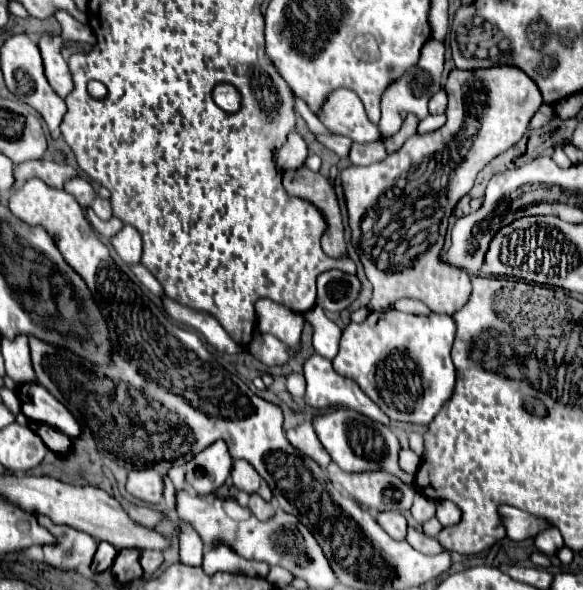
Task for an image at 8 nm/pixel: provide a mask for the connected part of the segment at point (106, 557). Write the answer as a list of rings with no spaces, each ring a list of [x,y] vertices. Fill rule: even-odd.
[[[101,541],[99,547],[97,547],[97,553],[95,553],[95,557],[93,557],[93,563],[91,563],[91,571],[93,571],[93,573],[103,573],[103,571],[107,571],[107,569],[113,565],[115,555],[117,555],[117,549],[115,549],[113,545]]]

